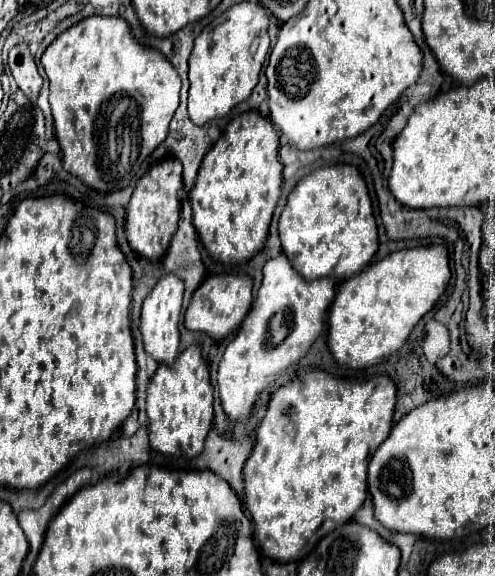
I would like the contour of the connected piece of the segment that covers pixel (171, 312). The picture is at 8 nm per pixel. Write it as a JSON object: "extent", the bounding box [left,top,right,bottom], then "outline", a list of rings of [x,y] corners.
{"extent":[141,274,183,364],"outline":[[[167,274],[159,280],[159,284],[151,290],[151,294],[145,298],[141,308],[141,336],[145,352],[155,358],[159,364],[173,364],[179,354],[179,314],[181,314],[181,302],[183,302],[183,282]]]}

